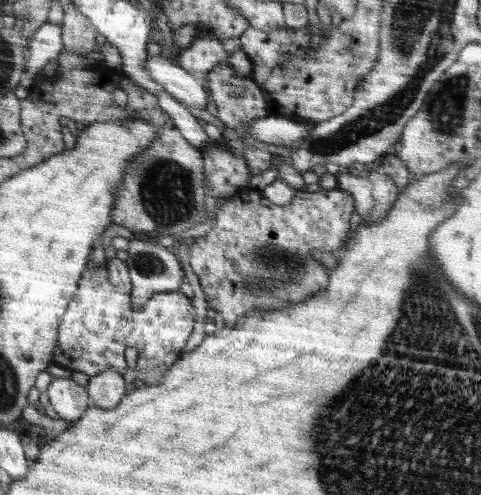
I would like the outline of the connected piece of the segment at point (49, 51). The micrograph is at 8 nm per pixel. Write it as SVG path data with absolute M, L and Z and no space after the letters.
M46 22L32 34L32 38L28 44L29 54L27 57L28 72L25 73L30 79L34 79L50 62L60 54L63 48L62 40L62 24Z

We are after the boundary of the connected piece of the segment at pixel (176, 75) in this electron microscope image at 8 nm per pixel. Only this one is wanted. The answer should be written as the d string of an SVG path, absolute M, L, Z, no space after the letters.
M160 55L148 56L144 67L150 73L150 77L178 103L193 109L207 110L208 94L204 89L204 84L191 72Z

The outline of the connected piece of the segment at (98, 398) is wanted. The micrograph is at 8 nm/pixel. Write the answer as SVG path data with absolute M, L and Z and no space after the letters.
M114 369L88 377L84 387L88 390L90 404L100 408L115 409L126 396L124 377Z

